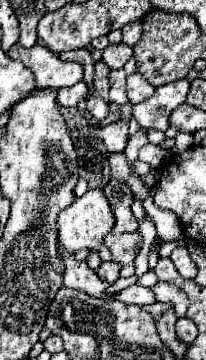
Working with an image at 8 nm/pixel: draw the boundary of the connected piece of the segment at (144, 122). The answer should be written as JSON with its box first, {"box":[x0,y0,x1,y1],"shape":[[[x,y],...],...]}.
{"box":[132,79,190,131],"shape":[[[186,79],[158,87],[150,99],[146,99],[140,105],[134,105],[132,117],[138,121],[138,125],[142,129],[166,131],[168,115],[172,109],[176,109],[180,103],[186,101],[188,87],[190,87],[190,83]]]}

